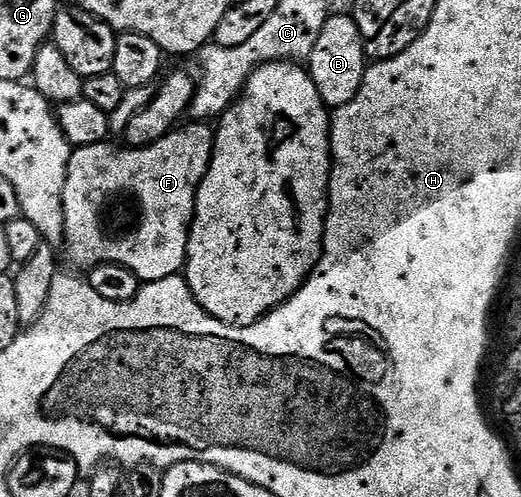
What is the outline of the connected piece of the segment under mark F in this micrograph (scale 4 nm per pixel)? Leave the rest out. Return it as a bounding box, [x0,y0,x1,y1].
[64,121,214,283]

